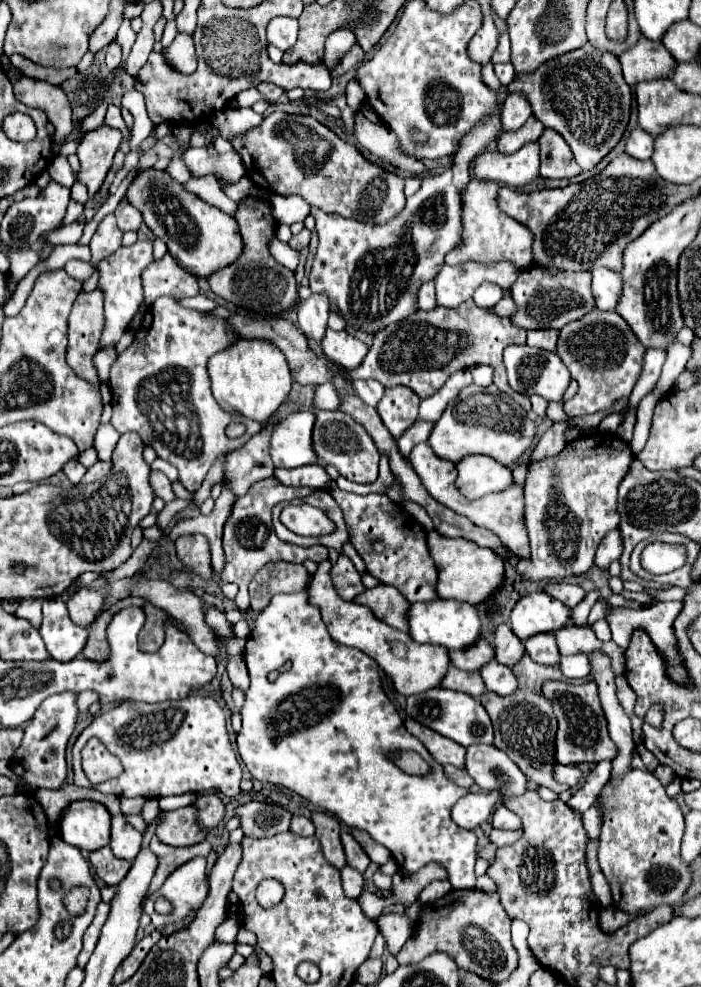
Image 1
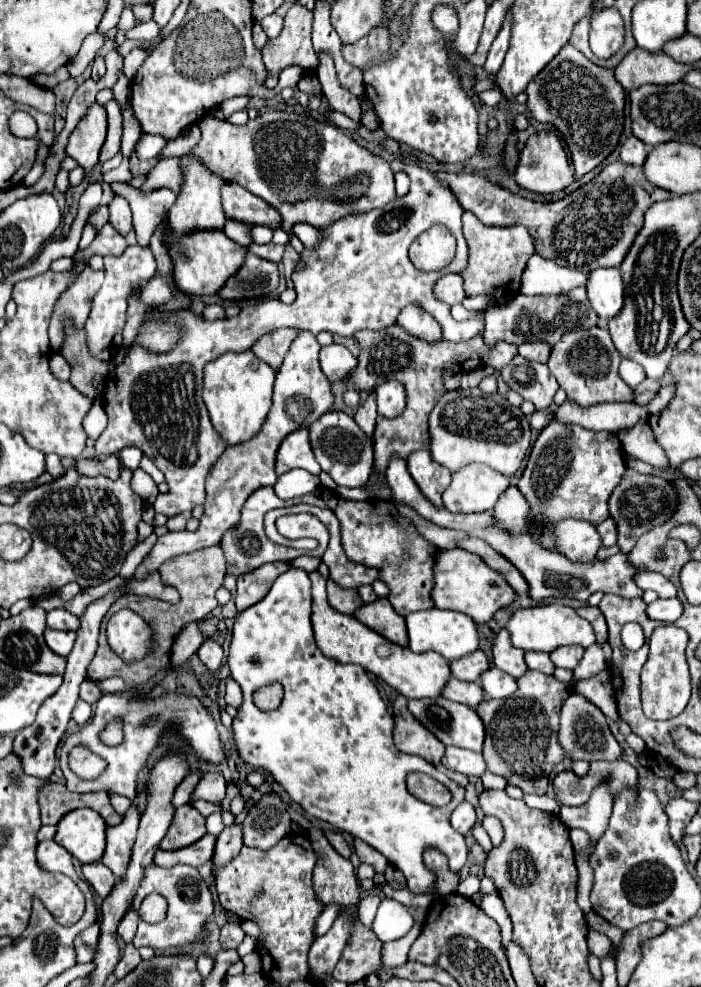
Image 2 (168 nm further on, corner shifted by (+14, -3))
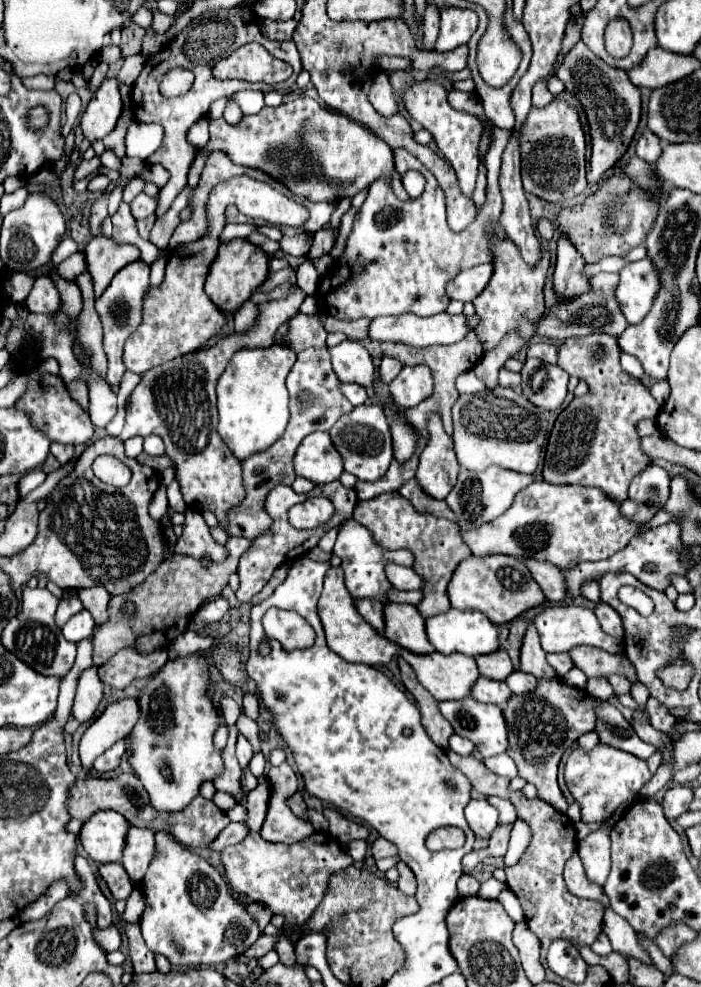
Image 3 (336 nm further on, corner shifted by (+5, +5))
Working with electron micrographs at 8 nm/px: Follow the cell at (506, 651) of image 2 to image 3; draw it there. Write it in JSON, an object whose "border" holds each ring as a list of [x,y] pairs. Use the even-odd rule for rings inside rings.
{"border":[[[535,625],[527,627],[527,635],[523,639],[523,647],[521,647],[521,671],[531,673],[537,679],[559,677],[555,673],[555,669],[545,659],[545,651],[543,651],[543,647],[539,643],[539,633],[537,633]]]}

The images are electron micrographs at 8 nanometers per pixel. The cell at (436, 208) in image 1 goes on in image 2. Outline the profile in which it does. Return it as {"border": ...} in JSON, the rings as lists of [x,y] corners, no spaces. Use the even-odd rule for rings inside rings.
{"border":[[[414,165],[414,181],[410,187],[410,233],[402,233],[408,225],[408,201],[400,199],[390,201],[382,209],[342,217],[328,229],[320,229],[320,241],[316,247],[304,247],[300,253],[302,267],[292,273],[298,295],[292,305],[284,305],[277,298],[266,298],[260,303],[243,305],[240,315],[232,319],[216,321],[208,321],[192,309],[156,313],[156,321],[180,327],[180,339],[166,353],[150,353],[140,343],[134,343],[126,359],[108,373],[108,381],[104,381],[108,427],[94,445],[96,453],[108,457],[124,447],[142,449],[142,453],[162,469],[170,487],[170,493],[158,495],[154,509],[156,513],[174,517],[204,503],[204,479],[212,463],[228,447],[210,423],[202,401],[202,369],[208,361],[214,361],[228,351],[246,351],[264,333],[280,327],[308,329],[314,335],[328,331],[344,337],[354,337],[364,329],[384,329],[394,325],[400,309],[412,301],[424,305],[424,309],[440,323],[442,335],[448,341],[458,343],[482,333],[482,313],[458,323],[452,319],[450,307],[436,301],[432,295],[432,285],[438,277],[458,273],[466,265],[468,249],[462,237],[462,213],[464,209],[456,203],[456,195],[448,185],[440,183],[436,177],[426,177],[426,169]],[[436,223],[444,225],[456,237],[458,251],[444,269],[426,273],[414,267],[408,257],[408,247],[422,231],[428,231]]]}

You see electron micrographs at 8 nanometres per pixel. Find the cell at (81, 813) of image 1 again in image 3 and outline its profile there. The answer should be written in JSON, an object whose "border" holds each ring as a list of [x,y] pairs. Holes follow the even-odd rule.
{"border":[[[113,811],[95,813],[83,823],[79,841],[87,855],[97,863],[119,863],[125,849],[129,823]]]}

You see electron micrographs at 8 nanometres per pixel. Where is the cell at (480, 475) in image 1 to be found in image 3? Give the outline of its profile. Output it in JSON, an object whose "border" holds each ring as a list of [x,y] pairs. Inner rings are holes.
{"border":[[[497,465],[489,467],[483,473],[473,473],[473,471],[461,469],[459,477],[457,477],[457,483],[455,483],[453,491],[447,495],[445,501],[451,507],[451,511],[457,515],[457,527],[461,531],[469,531],[469,529],[477,529],[485,523],[497,519],[499,515],[503,515],[513,505],[515,495],[531,483],[533,483],[531,475],[513,473],[513,471],[501,469]]]}

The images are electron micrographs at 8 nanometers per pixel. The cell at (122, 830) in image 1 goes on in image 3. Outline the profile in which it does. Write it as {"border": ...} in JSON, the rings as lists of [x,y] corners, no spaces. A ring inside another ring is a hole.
{"border":[[[131,827],[129,829],[129,837],[127,837],[127,845],[125,845],[125,853],[123,853],[123,867],[129,873],[133,883],[141,883],[149,863],[155,857],[155,833],[149,829],[137,829]]]}

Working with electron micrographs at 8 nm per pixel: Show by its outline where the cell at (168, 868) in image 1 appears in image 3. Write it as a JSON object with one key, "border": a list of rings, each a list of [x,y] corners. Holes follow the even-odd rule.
{"border":[[[231,823],[231,825],[227,825],[223,831],[221,831],[221,835],[213,841],[213,851],[223,851],[227,845],[235,845],[235,843],[239,843],[239,841],[243,841],[245,837],[247,837],[247,833],[249,833],[249,829],[247,829],[247,825],[245,823]]]}

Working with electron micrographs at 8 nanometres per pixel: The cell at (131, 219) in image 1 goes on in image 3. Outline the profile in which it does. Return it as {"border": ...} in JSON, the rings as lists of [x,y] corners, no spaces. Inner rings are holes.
{"border":[[[139,193],[135,197],[135,201],[131,203],[131,213],[135,219],[145,219],[145,217],[155,213],[155,207],[157,207],[157,199],[153,199],[145,193]]]}

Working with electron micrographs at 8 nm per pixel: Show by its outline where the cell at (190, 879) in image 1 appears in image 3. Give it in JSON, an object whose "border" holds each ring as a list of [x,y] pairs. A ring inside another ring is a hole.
{"border":[[[159,831],[155,837],[157,837],[159,855],[153,859],[153,865],[149,865],[149,871],[143,879],[143,893],[147,907],[139,921],[147,947],[153,953],[167,957],[173,967],[215,965],[231,957],[243,955],[245,949],[249,949],[261,937],[259,925],[245,909],[245,901],[241,903],[237,897],[233,897],[221,873],[213,865],[209,865],[201,855],[185,849],[173,837],[173,833]]]}

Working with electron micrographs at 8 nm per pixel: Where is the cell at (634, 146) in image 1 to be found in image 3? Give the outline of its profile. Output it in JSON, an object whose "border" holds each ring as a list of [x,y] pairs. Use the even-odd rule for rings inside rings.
{"border":[[[647,129],[637,141],[637,157],[641,157],[643,161],[649,161],[649,163],[655,163],[661,157],[661,153],[663,153],[661,139]]]}

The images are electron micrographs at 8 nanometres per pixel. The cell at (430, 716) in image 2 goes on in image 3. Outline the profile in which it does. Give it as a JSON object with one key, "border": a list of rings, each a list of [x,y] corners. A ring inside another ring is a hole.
{"border":[[[467,697],[465,701],[443,701],[439,709],[453,725],[455,733],[475,743],[481,757],[493,757],[507,751],[507,723],[497,705],[485,705]]]}

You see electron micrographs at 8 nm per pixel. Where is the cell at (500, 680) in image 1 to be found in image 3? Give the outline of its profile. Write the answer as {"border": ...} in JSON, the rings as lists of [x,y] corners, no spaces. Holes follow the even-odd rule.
{"border":[[[515,671],[513,675],[509,675],[509,681],[505,681],[509,685],[509,689],[513,689],[515,695],[523,695],[523,693],[531,693],[537,687],[537,679],[529,673],[523,671]]]}

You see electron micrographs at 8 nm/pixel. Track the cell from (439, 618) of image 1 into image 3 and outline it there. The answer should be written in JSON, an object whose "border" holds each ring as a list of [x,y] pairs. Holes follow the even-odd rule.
{"border":[[[449,609],[449,613],[437,615],[437,617],[429,617],[427,619],[427,635],[431,645],[441,651],[443,655],[451,655],[451,653],[463,653],[469,657],[477,657],[477,655],[487,655],[499,649],[499,635],[497,635],[497,627],[479,611],[457,611],[457,609]]]}

